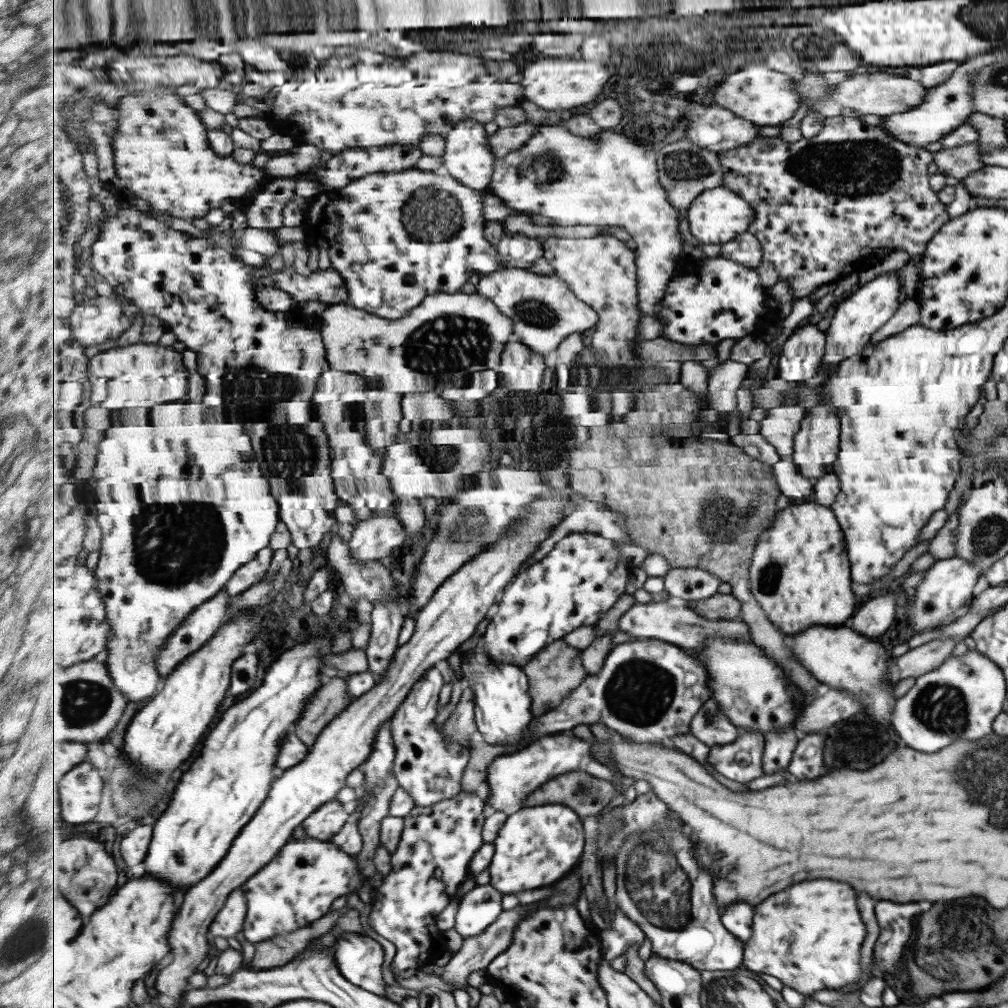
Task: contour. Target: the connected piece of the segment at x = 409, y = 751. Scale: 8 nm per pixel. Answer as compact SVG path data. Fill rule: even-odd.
M441 667L431 668L413 688L395 717L390 720L390 730L396 747L394 775L400 787L406 789L417 805L429 807L462 793L465 770L472 752L457 742L448 742L444 725L437 726L439 698L445 686Z

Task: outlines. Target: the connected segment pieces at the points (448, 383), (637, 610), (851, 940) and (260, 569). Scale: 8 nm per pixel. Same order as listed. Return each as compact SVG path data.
M479 293L431 294L403 319L387 320L350 304L329 305L322 312L323 342L326 343L330 369L355 372L363 376L374 388L409 394L431 392L435 389L465 388L476 373L493 369L498 372L502 354L515 339L515 321L503 314L497 304Z
M659 599L647 604L635 603L635 606L622 616L620 630L631 634L636 640L661 639L676 644L688 652L691 650L699 651L699 648L703 648L703 644L707 642L707 638L713 636L715 632L723 634L727 638L733 636L733 638L739 639L753 639L750 626L744 621L721 619L715 622L707 620L699 613L689 610L689 606L677 608L677 606L671 606L669 602Z
M811 880L811 882L801 882L799 886L793 886L791 890L779 892L771 898L767 898L767 902L759 904L755 907L754 922L753 922L753 936L751 940L746 942L744 964L748 970L754 973L769 974L775 976L780 980L784 986L789 986L801 995L808 997L817 990L842 990L854 988L854 982L861 976L861 942L865 936L865 928L859 920L859 914L855 910L855 892L843 884L843 882L833 882L833 880Z
M269 546L263 549L254 561L243 565L226 584L229 596L236 598L242 592L245 592L247 589L250 589L251 586L263 580L265 574L267 574L267 570L269 570L271 564L273 564L273 562L271 562L271 560L273 560L273 552L274 550Z

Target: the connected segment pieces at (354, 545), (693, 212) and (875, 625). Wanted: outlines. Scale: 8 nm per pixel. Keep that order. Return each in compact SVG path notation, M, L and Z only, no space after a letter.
M375 513L371 519L363 520L347 540L351 555L359 563L381 560L389 556L407 538L401 519L391 513Z
M718 186L699 195L687 210L687 217L691 222L691 234L700 241L701 247L725 245L749 230L755 220L755 210L742 195L727 186Z
M894 589L887 594L869 600L863 604L851 618L851 628L857 630L857 634L866 635L867 638L881 636L890 626L894 616L895 600Z

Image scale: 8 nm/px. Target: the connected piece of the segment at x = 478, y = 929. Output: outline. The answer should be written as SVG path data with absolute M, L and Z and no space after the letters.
M491 883L476 885L465 894L459 905L455 929L465 938L483 934L497 922L503 912L503 893Z

